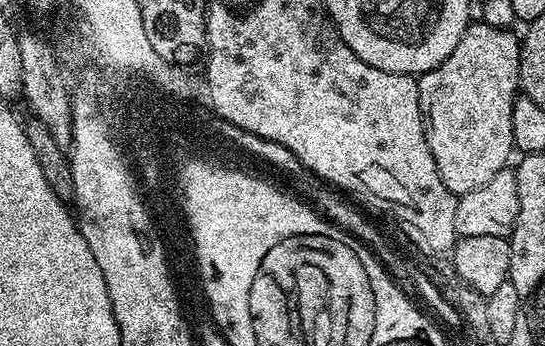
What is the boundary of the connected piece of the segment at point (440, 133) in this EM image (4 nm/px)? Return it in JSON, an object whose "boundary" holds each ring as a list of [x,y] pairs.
{"boundary":[[[471,23],[466,26],[460,43],[456,43],[456,51],[452,51],[452,55],[448,55],[448,59],[444,59],[436,69],[430,69],[417,78],[422,120],[426,123],[426,142],[440,171],[440,179],[455,195],[488,183],[492,175],[507,168],[509,161],[506,160],[510,153],[515,152],[512,107],[520,89],[518,60],[522,51],[519,38],[513,37],[512,33],[509,28],[497,29],[485,23]]]}

